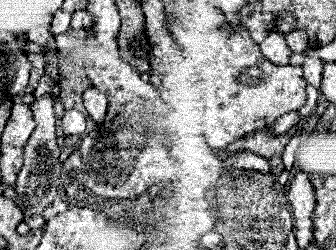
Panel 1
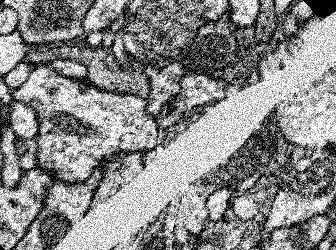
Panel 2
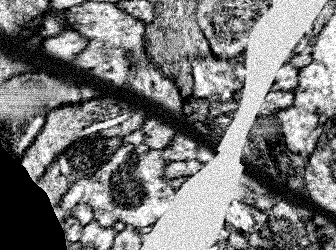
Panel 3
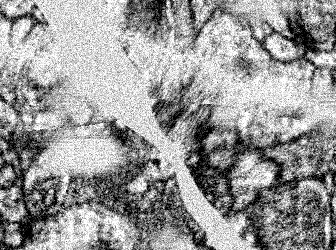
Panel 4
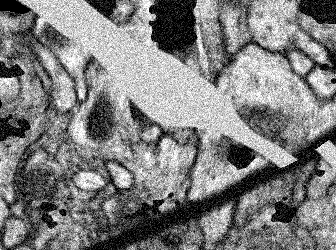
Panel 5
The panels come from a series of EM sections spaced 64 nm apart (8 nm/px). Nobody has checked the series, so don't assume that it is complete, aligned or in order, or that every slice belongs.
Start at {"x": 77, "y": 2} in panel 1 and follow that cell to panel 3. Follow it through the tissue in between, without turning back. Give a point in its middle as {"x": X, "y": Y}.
{"x": 74, "y": 231}

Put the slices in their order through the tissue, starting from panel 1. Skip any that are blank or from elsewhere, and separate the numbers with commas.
1, 2, 4, 5, 3

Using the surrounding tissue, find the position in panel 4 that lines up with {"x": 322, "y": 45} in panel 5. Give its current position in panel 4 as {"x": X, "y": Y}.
{"x": 286, "y": 16}

